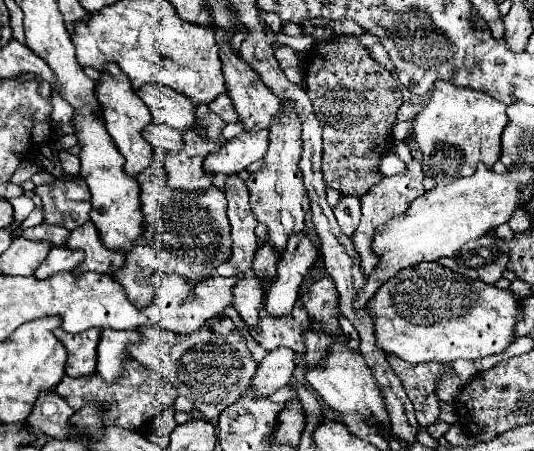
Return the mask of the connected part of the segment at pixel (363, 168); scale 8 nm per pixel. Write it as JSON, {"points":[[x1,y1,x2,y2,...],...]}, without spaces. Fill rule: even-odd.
{"points":[[355,36,329,38,327,42,319,42,307,54,307,94,313,102,315,114,323,126,323,178,327,186,333,186,343,196,363,196,367,190,381,180,379,162,385,152,393,150,391,128,395,122,395,114,403,104,401,90,397,80,389,70,381,68,367,52,365,46,357,42]]}

